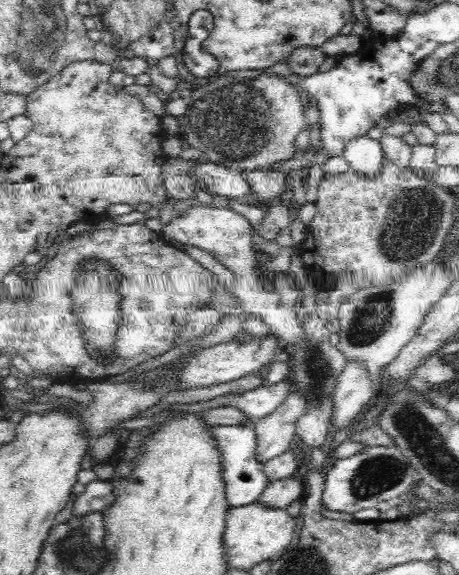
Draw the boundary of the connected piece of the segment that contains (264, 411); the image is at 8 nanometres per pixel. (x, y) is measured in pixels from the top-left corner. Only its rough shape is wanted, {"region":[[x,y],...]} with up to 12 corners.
{"region":[[292,380],[263,385],[231,401],[249,421],[271,414],[293,390]]}

